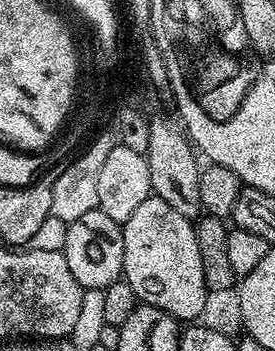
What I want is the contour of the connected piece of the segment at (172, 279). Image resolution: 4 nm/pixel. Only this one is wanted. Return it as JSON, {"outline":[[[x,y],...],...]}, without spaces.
{"outline":[[[158,197],[142,200],[141,206],[134,211],[130,220],[122,223],[124,231],[124,272],[123,281],[134,288],[137,299],[145,306],[153,306],[170,317],[188,324],[199,319],[200,313],[205,307],[209,289],[204,284],[204,265],[202,264],[202,252],[198,252],[198,240],[193,219],[182,216],[166,200]]]}

